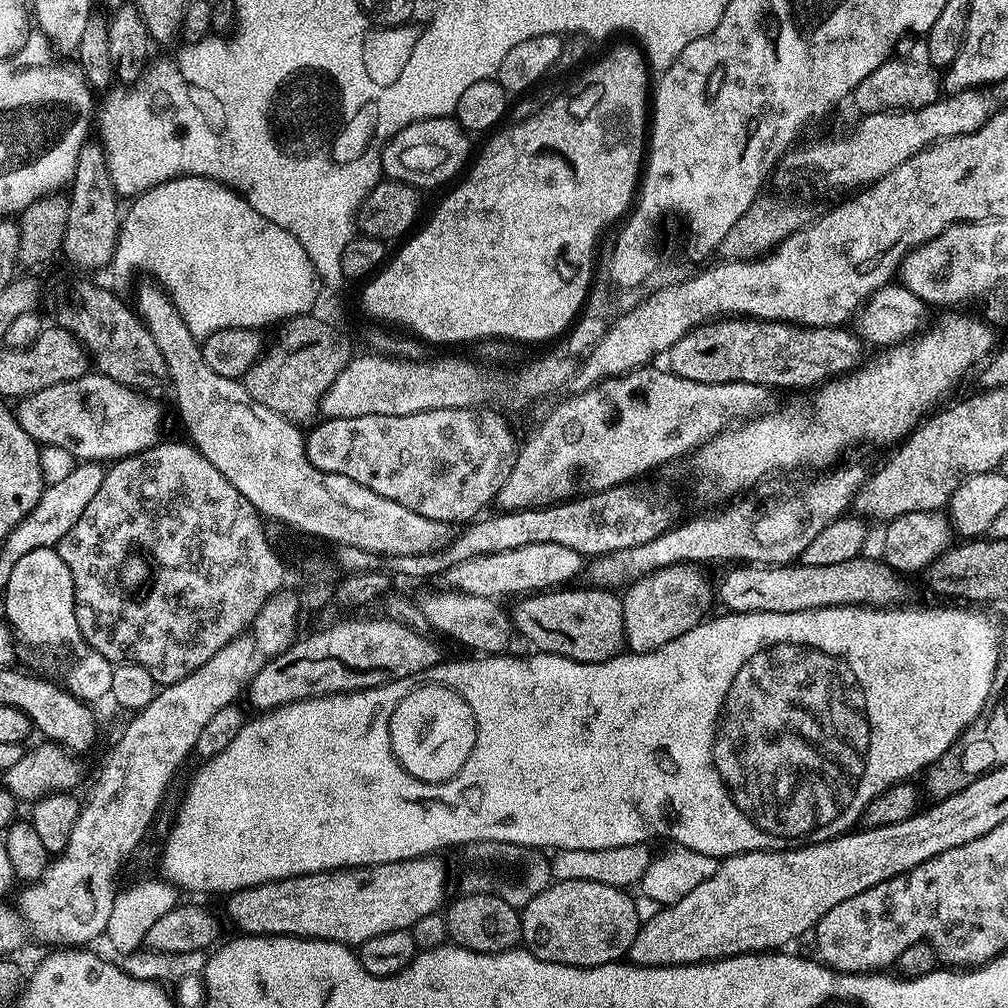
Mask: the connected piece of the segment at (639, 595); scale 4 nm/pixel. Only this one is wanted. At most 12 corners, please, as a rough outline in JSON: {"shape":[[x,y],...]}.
{"shape":[[674,564],[622,592],[628,652],[653,652],[709,615],[714,588]]}

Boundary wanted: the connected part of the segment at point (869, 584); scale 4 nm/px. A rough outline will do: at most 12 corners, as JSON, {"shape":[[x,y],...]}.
{"shape":[[883,559],[737,563],[718,584],[733,612],[892,606]]}

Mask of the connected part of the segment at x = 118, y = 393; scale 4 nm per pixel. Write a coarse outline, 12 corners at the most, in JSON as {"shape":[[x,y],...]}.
{"shape":[[89,372],[21,397],[19,425],[79,461],[159,441],[160,410]]}

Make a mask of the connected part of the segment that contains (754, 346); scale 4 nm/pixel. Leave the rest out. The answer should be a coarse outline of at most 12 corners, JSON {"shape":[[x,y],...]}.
{"shape":[[721,318],[667,367],[707,384],[812,388],[856,371],[847,327]]}

